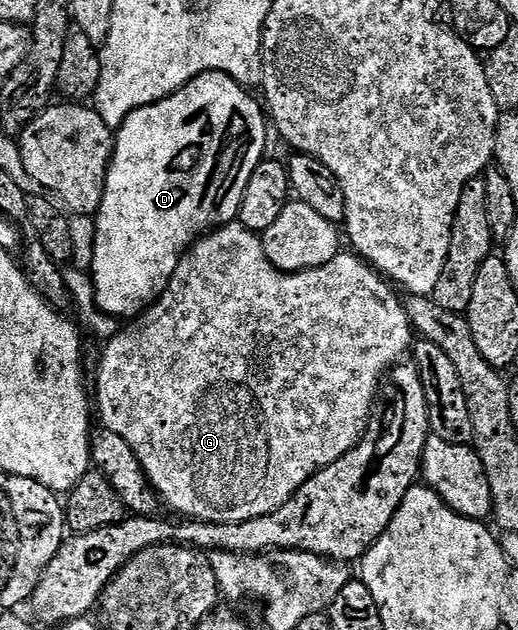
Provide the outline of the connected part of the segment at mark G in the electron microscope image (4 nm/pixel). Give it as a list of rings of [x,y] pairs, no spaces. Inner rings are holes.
[[[238,223],[230,225],[221,225],[218,229],[212,229],[210,233],[199,238],[194,245],[188,248],[184,253],[177,271],[173,271],[173,275],[169,279],[169,287],[165,287],[165,291],[159,296],[158,301],[147,306],[146,309],[140,312],[139,316],[134,318],[130,323],[124,324],[120,328],[119,333],[114,338],[108,340],[102,347],[103,358],[99,361],[99,374],[95,377],[95,395],[93,391],[93,401],[99,404],[99,417],[102,428],[113,431],[117,435],[121,435],[121,439],[125,439],[125,443],[129,443],[129,447],[133,451],[133,455],[137,457],[143,474],[147,477],[152,489],[155,490],[158,500],[163,501],[171,509],[176,509],[177,512],[183,513],[184,518],[194,519],[197,521],[208,521],[211,525],[236,525],[237,523],[245,523],[252,521],[258,517],[269,515],[273,511],[277,511],[284,503],[290,499],[295,492],[300,489],[308,479],[311,478],[317,471],[321,471],[325,467],[329,467],[329,463],[335,463],[337,459],[341,459],[341,455],[347,452],[359,442],[363,435],[364,429],[367,428],[368,420],[373,412],[373,406],[377,400],[377,394],[381,388],[381,382],[385,374],[396,363],[404,360],[403,352],[410,350],[413,345],[413,326],[410,317],[407,315],[404,302],[398,301],[389,290],[383,289],[384,282],[377,276],[376,270],[368,265],[366,261],[358,256],[352,255],[350,252],[340,252],[339,256],[334,257],[329,263],[325,263],[321,267],[313,267],[306,269],[300,273],[283,273],[277,267],[273,267],[273,263],[269,263],[269,259],[263,250],[262,236],[253,231],[249,231]]]

